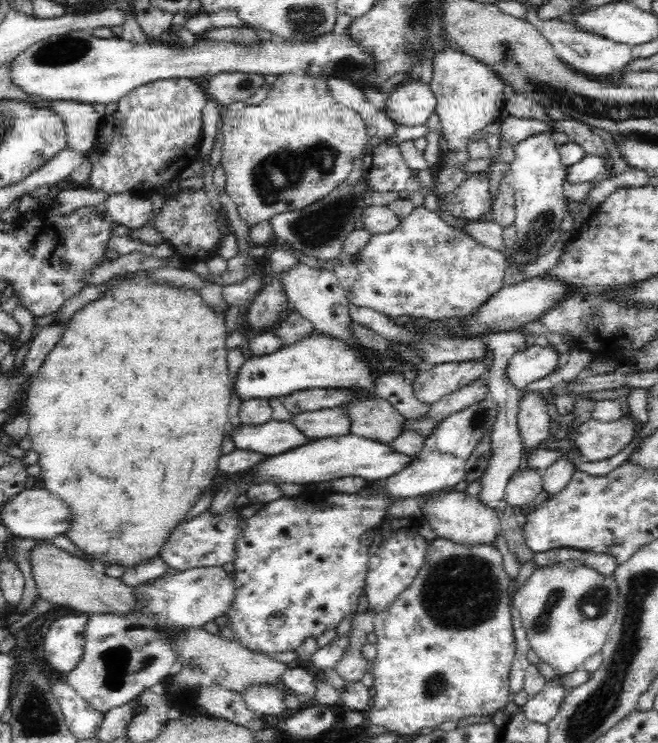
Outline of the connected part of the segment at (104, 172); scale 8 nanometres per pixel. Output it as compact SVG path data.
M190 78L156 79L134 88L120 98L118 110L100 123L97 141L88 154L92 172L86 185L105 190L110 195L129 190L149 196L152 186L170 182L180 170L196 161L202 138L202 111L207 101L207 94Z

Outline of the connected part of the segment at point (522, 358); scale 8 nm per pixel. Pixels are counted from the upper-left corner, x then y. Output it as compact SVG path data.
M534 344L525 350L518 350L508 360L504 371L508 375L510 384L520 391L529 382L548 376L554 371L556 365L558 365L558 353L554 346L542 348Z

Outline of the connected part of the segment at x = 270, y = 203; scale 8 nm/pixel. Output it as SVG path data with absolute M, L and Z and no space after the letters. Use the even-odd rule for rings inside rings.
M286 73L278 75L276 80L271 84L271 87L269 88L269 91L267 93L267 97L261 104L258 104L256 106L245 106L240 105L233 108L228 108L225 110L225 113L223 113L225 116L224 122L223 122L223 145L221 150L221 165L224 167L224 170L226 171L226 182L225 182L225 191L230 195L230 198L236 203L238 215L240 215L240 219L246 223L246 226L248 226L248 238L249 238L249 230L256 226L256 224L261 223L262 221L269 221L274 215L280 214L281 212L288 212L290 210L298 210L298 208L304 209L309 204L312 204L312 202L316 202L316 200L320 200L322 196L326 196L332 188L336 188L340 182L344 182L344 180L347 180L348 176L350 176L350 171L352 170L352 164L354 164L354 160L362 154L362 150L364 148L368 147L367 142L369 140L369 137L366 133L367 126L364 121L362 121L362 118L353 110L352 107L346 107L345 105L339 104L338 102L335 102L334 99L330 96L330 89L326 87L326 83L320 79L318 76L310 76L310 75L302 75L297 73Z

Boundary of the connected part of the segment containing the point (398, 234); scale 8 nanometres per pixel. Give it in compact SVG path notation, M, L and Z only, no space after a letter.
M418 206L406 218L401 219L398 228L392 232L378 233L372 235L364 248L358 255L362 257L359 263L352 263L350 257L345 257L341 261L332 264L330 267L333 269L337 279L339 280L342 290L346 292L347 299L360 308L373 308L376 312L381 312L386 316L394 319L398 316L412 316L415 318L428 318L428 320L442 320L442 318L452 318L452 316L469 316L473 315L494 293L497 293L502 288L502 278L506 270L507 256L502 252L495 252L490 248L478 243L470 235L462 233L448 225L440 215L434 211L426 209L426 207Z

